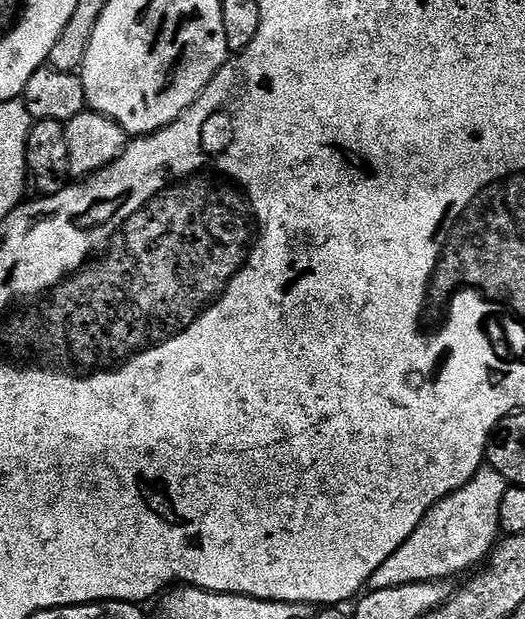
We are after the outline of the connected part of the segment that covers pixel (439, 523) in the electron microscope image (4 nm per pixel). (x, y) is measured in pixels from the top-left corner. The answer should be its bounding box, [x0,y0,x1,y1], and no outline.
[369,466,508,590]

